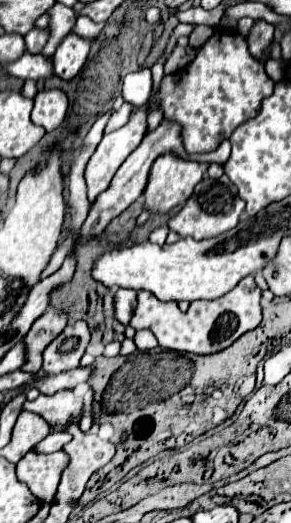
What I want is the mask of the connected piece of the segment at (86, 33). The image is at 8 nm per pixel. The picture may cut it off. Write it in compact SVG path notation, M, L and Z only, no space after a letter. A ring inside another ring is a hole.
M80 16L76 20L76 26L74 26L73 32L80 35L80 37L92 39L101 32L104 26L105 22L103 24L96 24L89 17Z

